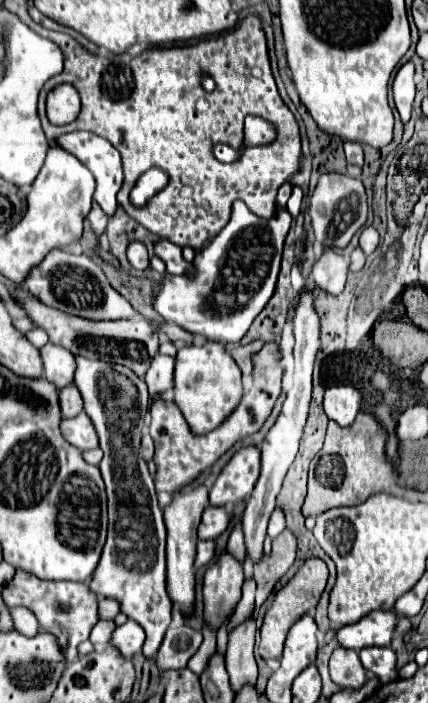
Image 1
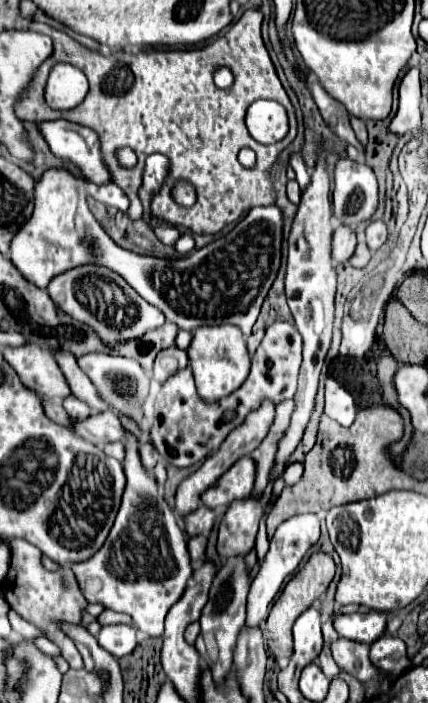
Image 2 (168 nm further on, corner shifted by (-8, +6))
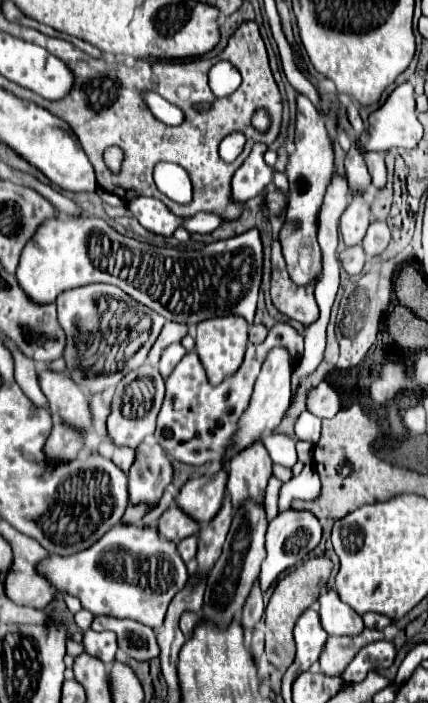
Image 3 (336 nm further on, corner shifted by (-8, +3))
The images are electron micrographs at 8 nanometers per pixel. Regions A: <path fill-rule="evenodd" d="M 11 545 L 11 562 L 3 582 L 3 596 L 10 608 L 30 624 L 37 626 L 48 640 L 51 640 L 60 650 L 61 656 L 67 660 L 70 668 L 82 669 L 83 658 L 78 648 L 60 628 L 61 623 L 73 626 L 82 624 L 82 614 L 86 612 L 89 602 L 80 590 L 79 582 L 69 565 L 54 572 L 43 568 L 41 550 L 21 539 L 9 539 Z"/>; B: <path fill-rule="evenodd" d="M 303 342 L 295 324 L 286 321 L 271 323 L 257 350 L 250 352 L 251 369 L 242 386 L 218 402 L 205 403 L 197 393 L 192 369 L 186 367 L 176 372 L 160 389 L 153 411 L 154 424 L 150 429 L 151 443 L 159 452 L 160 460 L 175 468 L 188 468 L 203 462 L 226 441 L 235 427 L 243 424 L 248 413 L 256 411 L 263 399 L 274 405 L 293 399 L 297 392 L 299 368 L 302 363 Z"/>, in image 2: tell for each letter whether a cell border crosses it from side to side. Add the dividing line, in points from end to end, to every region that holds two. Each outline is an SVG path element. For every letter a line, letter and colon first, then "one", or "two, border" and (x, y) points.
A: one
B: one

